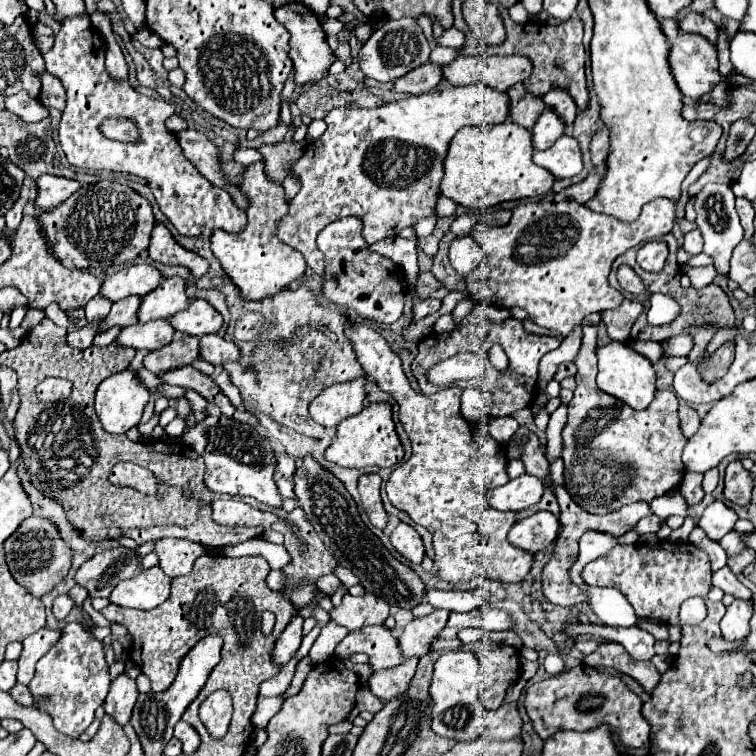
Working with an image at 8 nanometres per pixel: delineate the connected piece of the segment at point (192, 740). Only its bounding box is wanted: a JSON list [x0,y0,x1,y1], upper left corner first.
[175,721,199,755]

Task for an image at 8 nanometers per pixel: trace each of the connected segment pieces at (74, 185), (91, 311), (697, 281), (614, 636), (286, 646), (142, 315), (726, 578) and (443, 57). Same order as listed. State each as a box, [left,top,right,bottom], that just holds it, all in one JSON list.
[[35,175,81,209],[85,297,111,325],[685,265,717,289],[565,622,655,659],[273,609,303,665],[137,277,189,323],[713,567,753,599],[430,47,459,66]]

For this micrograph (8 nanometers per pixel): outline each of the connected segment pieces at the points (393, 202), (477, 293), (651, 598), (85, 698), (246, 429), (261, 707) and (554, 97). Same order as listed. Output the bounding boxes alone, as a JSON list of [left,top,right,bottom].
[[277,85,509,275],[465,199,677,335],[583,541,711,625],[29,623,109,739],[183,415,283,507],[251,694,282,730],[543,89,577,127]]

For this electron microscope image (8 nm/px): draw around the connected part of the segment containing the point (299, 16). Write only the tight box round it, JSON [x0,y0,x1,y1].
[275,3,335,85]

